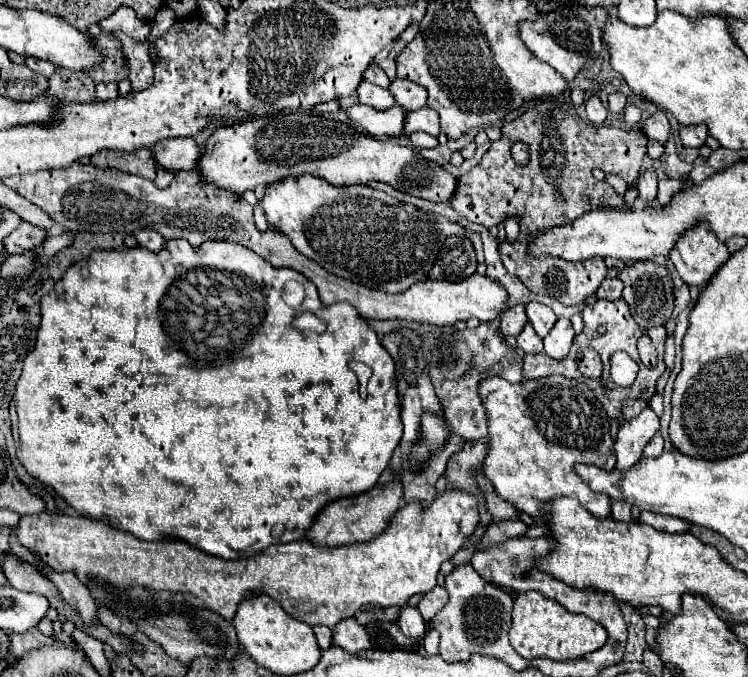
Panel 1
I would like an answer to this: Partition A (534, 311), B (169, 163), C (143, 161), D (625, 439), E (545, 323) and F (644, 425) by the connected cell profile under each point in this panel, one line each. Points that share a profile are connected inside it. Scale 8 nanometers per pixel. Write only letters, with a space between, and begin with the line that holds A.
A E
B
C
D F

